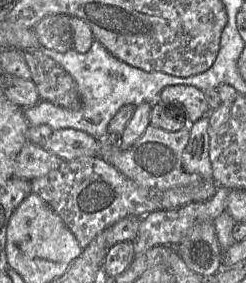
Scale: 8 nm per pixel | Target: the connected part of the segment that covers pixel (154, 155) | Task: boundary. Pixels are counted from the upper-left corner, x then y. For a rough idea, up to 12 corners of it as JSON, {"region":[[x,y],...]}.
{"region":[[149,125],[128,149],[100,137],[99,155],[149,190],[197,185],[182,154],[189,128]]}

